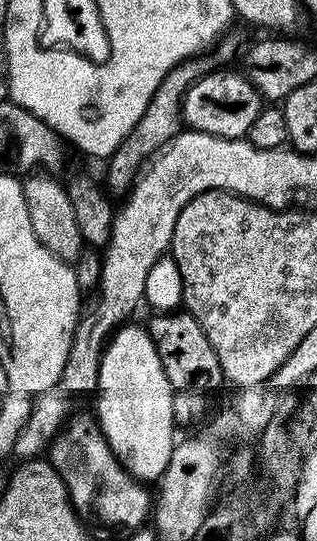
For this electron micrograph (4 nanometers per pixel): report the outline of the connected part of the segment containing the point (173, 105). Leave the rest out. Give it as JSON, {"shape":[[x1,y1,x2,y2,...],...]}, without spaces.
{"shape":[[225,34,215,46,214,55,202,53,182,60,165,75,164,81,156,89,149,104,145,107,140,121,129,131,128,137,124,139,107,160,106,183,107,190,113,194,125,194,133,186,139,171,145,163,182,129,182,100,188,88,203,76,213,73,226,61,233,59,240,47,240,39,236,35]]}

